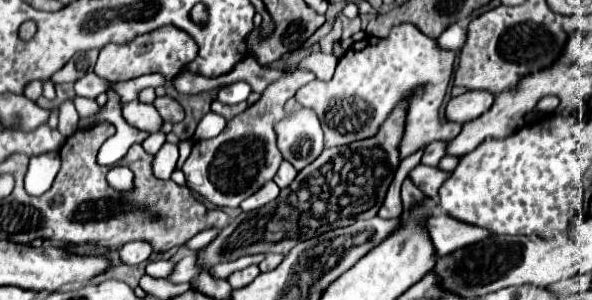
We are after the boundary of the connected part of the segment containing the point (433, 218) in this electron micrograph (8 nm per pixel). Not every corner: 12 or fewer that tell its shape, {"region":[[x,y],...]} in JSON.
{"region":[[442,211],[430,215],[428,231],[436,253],[478,243],[486,229],[462,223]]}

